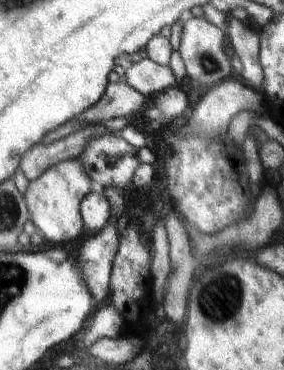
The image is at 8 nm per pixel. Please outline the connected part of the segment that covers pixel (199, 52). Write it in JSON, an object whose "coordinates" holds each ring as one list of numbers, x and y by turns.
{"coordinates":[[192,17,182,24,178,51,185,64,187,76,191,77,193,81,209,85,209,83,218,84,220,81,226,80,227,75,235,75,231,63,225,55,225,33,222,29,209,23,204,17]]}

